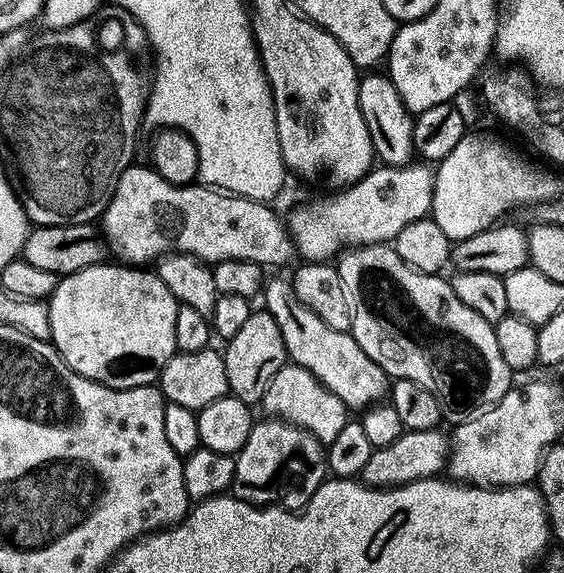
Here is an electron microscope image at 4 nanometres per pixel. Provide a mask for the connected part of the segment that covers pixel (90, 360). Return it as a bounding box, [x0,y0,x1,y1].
[47,264,178,390]

